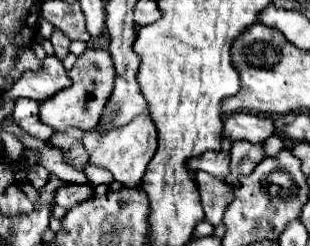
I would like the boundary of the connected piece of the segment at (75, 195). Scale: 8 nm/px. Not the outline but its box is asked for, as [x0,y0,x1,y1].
[55,185,93,209]

